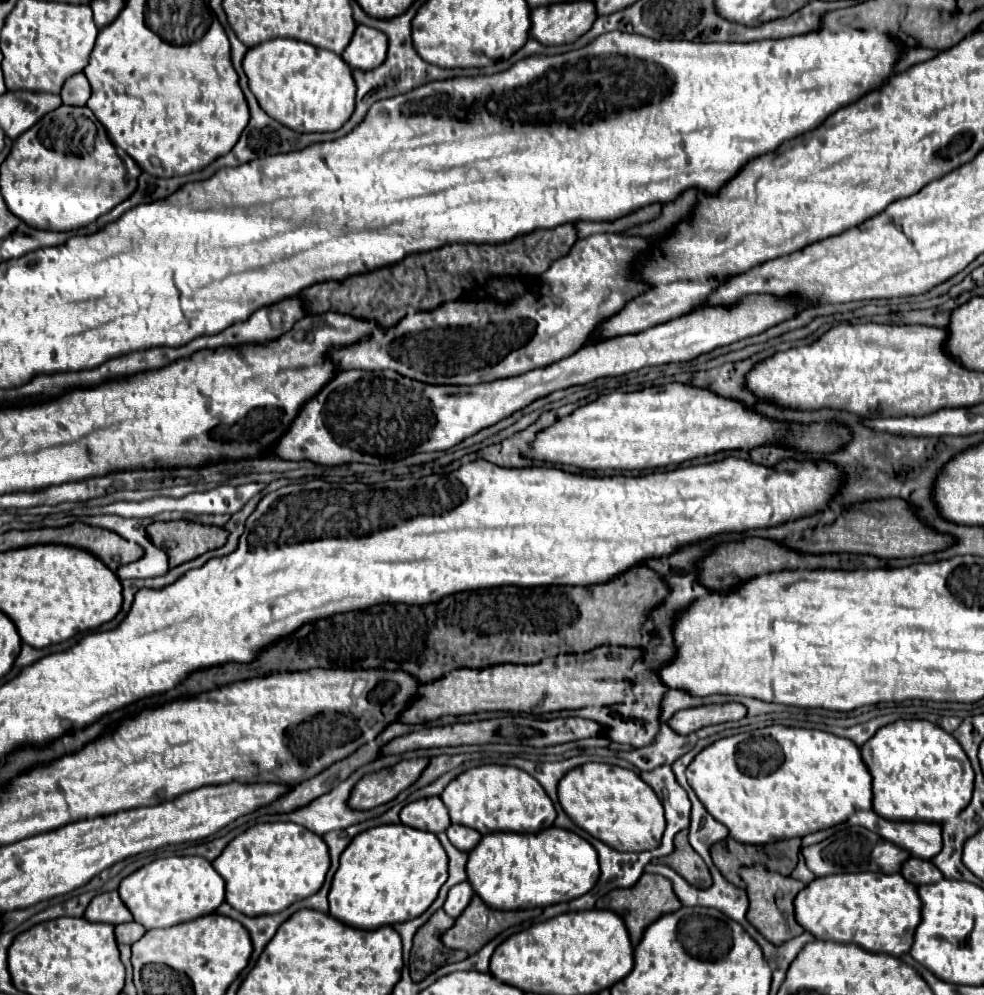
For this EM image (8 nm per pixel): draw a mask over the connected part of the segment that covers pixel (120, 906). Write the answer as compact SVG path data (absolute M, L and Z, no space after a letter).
M108 891L108 893L100 893L96 895L84 915L88 921L96 921L96 923L110 923L110 925L118 925L118 923L126 923L132 921L132 913L128 911L128 907L122 903L118 891Z

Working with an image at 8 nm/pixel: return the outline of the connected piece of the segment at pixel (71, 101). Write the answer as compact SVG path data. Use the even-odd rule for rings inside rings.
M76 73L74 77L70 77L62 91L60 91L62 103L66 105L86 105L88 97L90 97L90 83L86 79L84 73Z

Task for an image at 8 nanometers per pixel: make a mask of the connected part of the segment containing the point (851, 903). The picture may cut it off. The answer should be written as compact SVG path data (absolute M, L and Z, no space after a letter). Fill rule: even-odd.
M848 873L816 877L794 899L794 915L804 931L812 933L818 941L856 943L870 953L890 953L892 957L908 951L908 941L914 941L914 931L920 923L920 897L914 885L910 885L900 873Z

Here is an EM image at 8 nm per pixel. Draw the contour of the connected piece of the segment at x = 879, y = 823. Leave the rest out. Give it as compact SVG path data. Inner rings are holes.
M874 811L858 813L854 815L856 825L862 825L866 829L874 829L880 837L886 837L888 841L894 841L894 845L900 845L906 849L912 857L932 859L942 849L942 829L934 823L922 823L922 821L886 821L878 817Z

